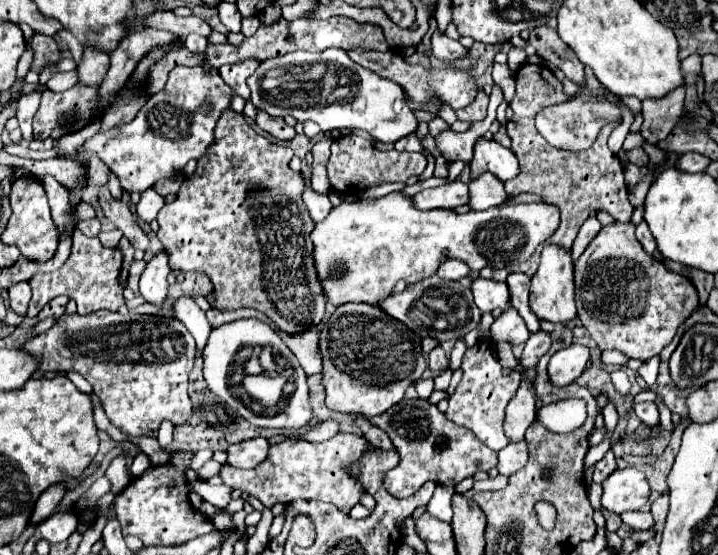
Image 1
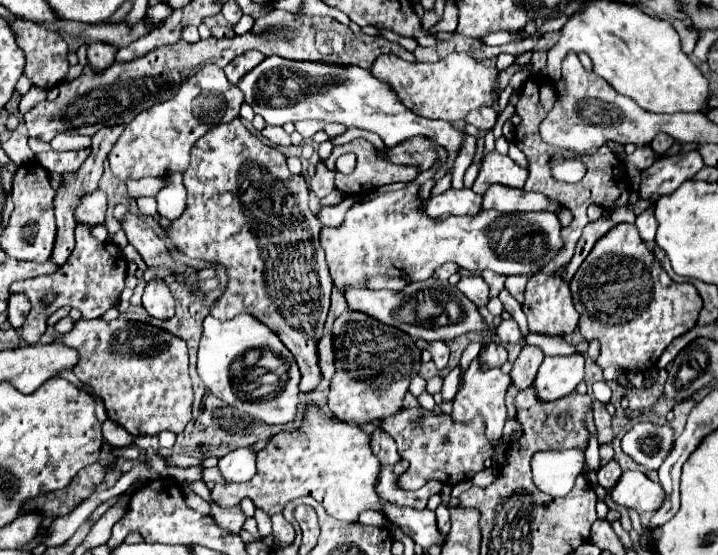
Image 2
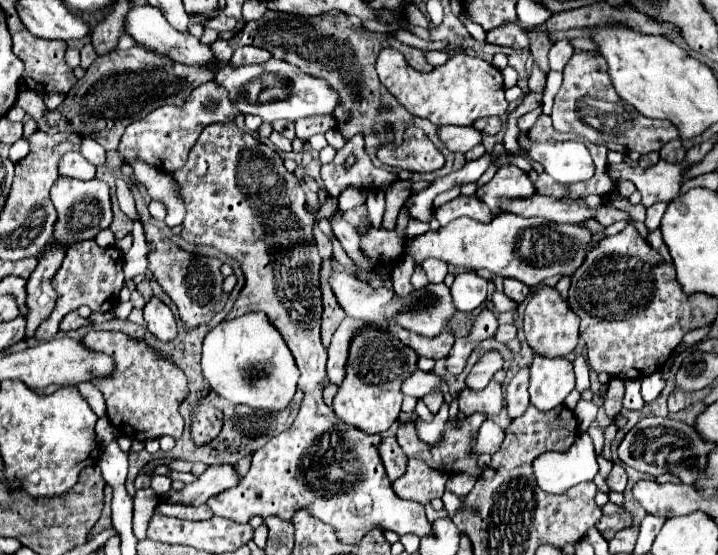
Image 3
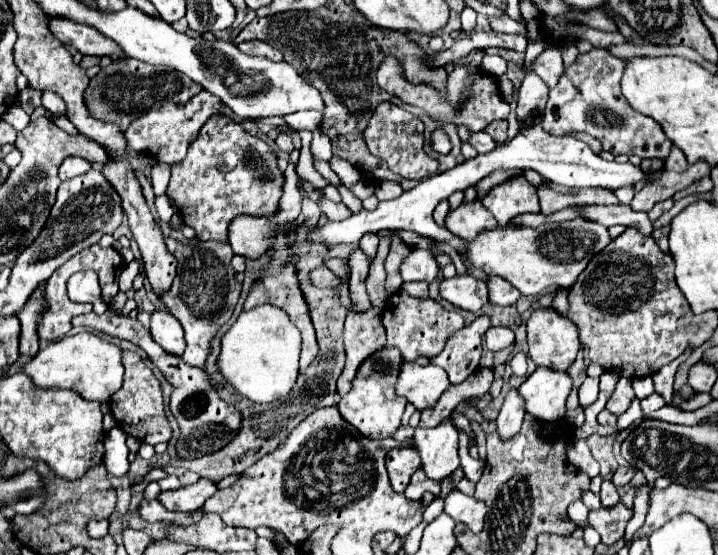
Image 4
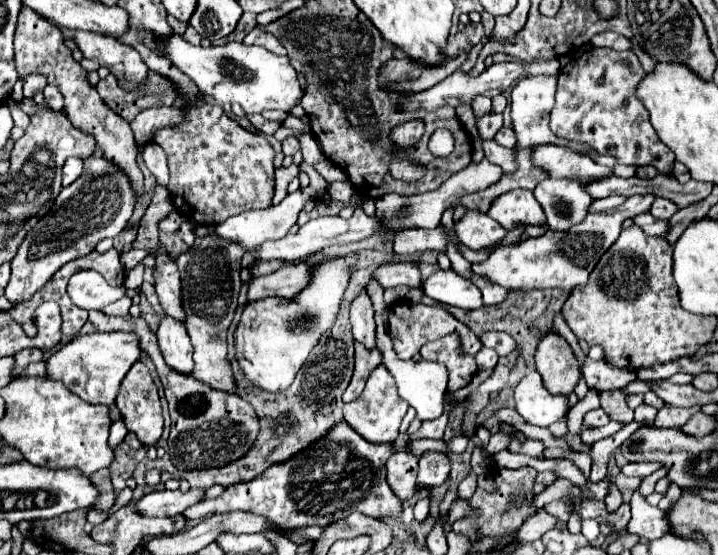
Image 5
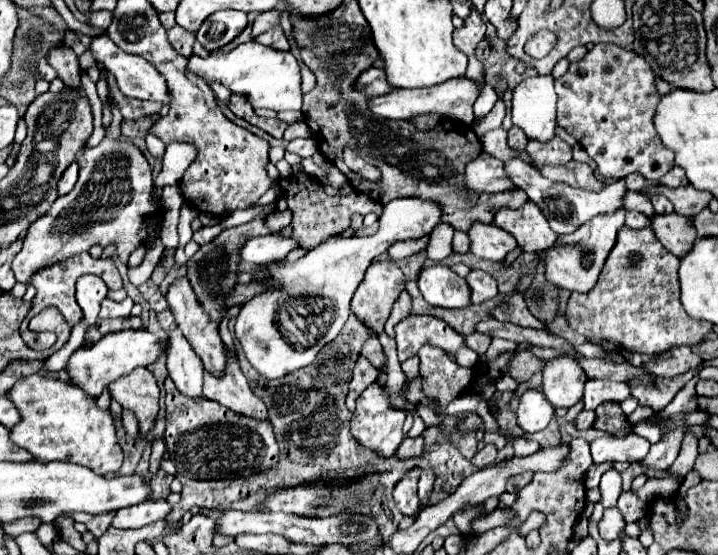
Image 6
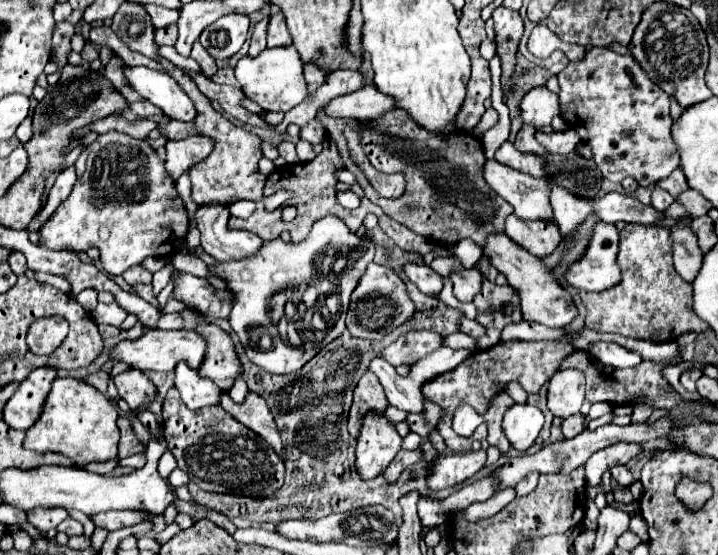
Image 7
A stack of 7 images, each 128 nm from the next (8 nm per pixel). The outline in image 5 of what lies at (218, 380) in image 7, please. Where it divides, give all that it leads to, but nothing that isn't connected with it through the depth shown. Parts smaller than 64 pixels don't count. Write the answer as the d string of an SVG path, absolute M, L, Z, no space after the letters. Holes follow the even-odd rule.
M162 248L156 252L156 268L154 268L154 278L156 278L156 292L160 298L160 304L164 312L180 322L186 320L186 312L182 308L182 286L180 286L180 272L176 264L164 254Z

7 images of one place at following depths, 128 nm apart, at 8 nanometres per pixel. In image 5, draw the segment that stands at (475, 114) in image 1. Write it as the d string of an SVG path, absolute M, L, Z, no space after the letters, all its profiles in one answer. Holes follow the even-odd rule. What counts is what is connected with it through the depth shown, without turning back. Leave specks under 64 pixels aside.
M502 128L498 134L496 134L496 142L504 148L516 148L516 134L512 128Z

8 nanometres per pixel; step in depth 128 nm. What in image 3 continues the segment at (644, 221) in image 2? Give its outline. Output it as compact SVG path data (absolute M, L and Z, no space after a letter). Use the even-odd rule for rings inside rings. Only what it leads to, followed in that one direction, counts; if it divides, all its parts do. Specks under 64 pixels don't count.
M656 202L654 206L648 208L648 212L646 212L646 228L648 228L650 232L660 226L660 220L662 220L668 204L670 204L670 202Z

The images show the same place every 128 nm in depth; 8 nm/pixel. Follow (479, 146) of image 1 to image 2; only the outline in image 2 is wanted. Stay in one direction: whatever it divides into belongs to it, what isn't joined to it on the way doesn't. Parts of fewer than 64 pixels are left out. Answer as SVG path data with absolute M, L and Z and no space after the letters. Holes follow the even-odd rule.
M496 150L490 152L482 164L482 170L474 182L474 192L484 194L492 184L502 184L510 188L522 188L528 178L528 170L520 168L516 162L512 162L508 156L498 154Z

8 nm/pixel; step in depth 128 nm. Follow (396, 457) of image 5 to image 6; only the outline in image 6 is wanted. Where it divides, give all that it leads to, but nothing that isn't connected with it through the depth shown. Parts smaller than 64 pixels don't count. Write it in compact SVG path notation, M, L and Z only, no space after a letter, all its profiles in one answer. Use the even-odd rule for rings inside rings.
M420 468L410 470L394 488L394 494L392 494L394 502L404 516L414 516L416 518L420 514L420 502L418 502L418 494L416 494L420 474L422 474Z

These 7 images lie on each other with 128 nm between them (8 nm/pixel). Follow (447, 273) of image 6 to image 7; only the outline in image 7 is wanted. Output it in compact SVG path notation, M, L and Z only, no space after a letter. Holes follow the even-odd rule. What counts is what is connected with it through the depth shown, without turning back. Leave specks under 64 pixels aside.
M408 262L402 266L402 270L408 276L408 280L418 286L420 292L430 296L430 294L438 294L442 290L442 276L436 274L430 266Z

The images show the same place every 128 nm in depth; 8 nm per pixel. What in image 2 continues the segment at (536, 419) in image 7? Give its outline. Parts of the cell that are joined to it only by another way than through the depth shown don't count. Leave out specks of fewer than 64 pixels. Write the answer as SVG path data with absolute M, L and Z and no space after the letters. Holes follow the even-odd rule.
M505 288L500 292L498 298L502 302L505 311L507 311L517 322L523 339L525 340L529 333L529 328L526 315L522 311L522 305L516 299L514 299ZM544 356L544 362L536 374L534 390L540 402L558 400L582 382L584 378L584 358L574 356Z

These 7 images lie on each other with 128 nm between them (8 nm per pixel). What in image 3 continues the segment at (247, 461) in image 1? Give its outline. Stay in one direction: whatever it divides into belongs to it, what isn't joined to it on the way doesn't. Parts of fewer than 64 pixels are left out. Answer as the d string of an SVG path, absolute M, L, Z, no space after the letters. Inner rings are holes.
M210 466L202 476L198 476L192 484L186 484L182 490L170 490L162 496L166 504L186 504L186 506L200 506L208 502L208 498L216 496L218 492L232 488L238 482L238 474L232 466Z

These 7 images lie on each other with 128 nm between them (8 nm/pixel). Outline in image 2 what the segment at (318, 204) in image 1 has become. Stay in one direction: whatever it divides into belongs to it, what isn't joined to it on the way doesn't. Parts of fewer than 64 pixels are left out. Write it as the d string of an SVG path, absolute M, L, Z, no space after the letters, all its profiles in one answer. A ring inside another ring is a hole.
M346 196L344 202L340 202L338 206L326 206L326 208L322 208L320 214L318 214L320 222L322 222L324 226L332 226L332 228L342 226L344 214L346 214L346 210L348 210L354 202L356 202L356 198L354 199L353 196Z

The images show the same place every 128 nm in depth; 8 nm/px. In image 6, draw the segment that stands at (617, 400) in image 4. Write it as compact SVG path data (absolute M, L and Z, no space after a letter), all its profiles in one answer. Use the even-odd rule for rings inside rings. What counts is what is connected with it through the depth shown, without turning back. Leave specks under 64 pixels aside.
M604 402L596 408L596 420L592 424L596 430L604 430L616 436L624 436L630 428L626 414L620 410L618 402Z

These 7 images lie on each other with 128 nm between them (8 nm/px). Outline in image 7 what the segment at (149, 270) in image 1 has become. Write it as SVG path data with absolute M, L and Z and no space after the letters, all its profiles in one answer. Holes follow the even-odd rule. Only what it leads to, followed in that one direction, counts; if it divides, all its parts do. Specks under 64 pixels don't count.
M186 364L176 366L176 388L180 392L182 402L190 410L200 410L206 406L218 406L222 390L212 384L210 380L204 380L198 376L198 372L192 372Z

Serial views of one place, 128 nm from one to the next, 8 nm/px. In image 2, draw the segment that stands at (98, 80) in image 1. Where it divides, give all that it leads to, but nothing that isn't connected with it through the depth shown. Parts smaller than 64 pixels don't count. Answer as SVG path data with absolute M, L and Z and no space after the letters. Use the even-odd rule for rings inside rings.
M92 42L92 44L88 46L88 64L90 64L94 70L102 72L104 68L108 68L108 66L114 62L116 52L118 52L118 48L112 46L112 44Z

